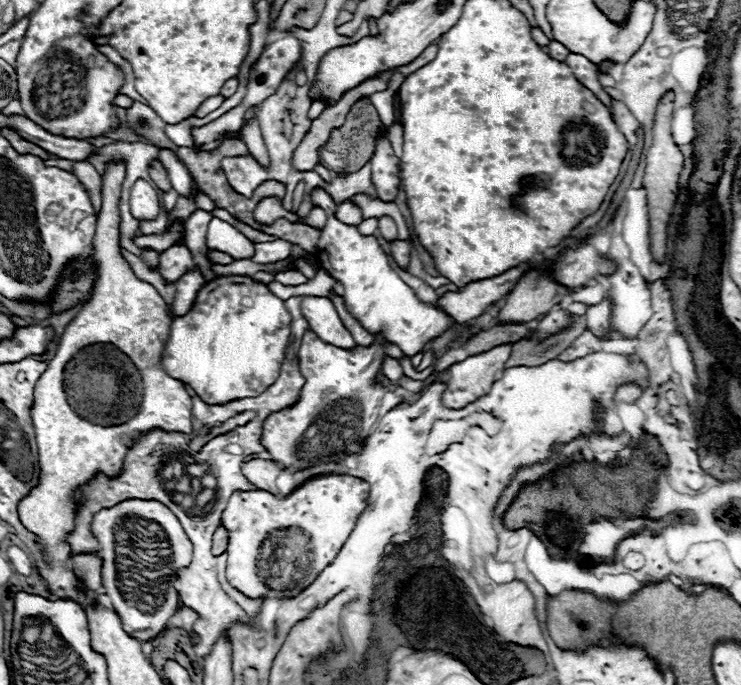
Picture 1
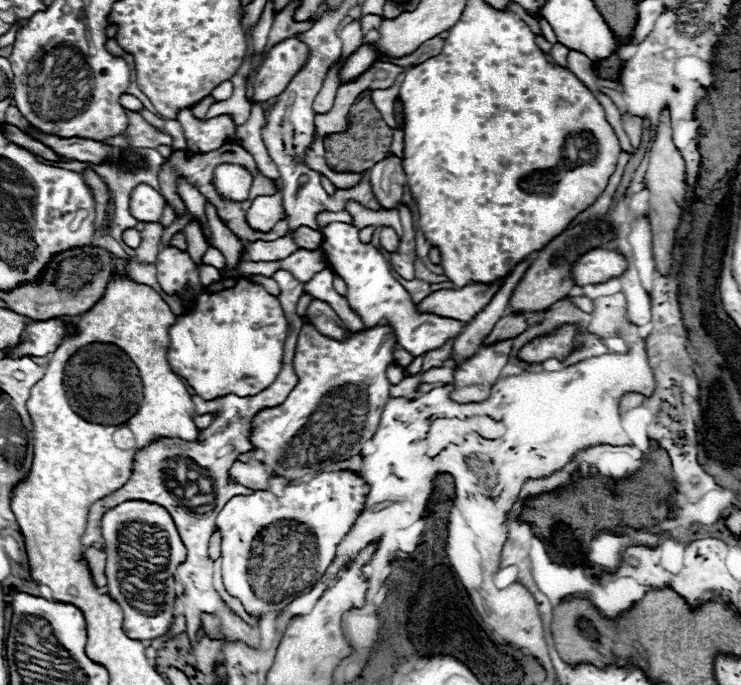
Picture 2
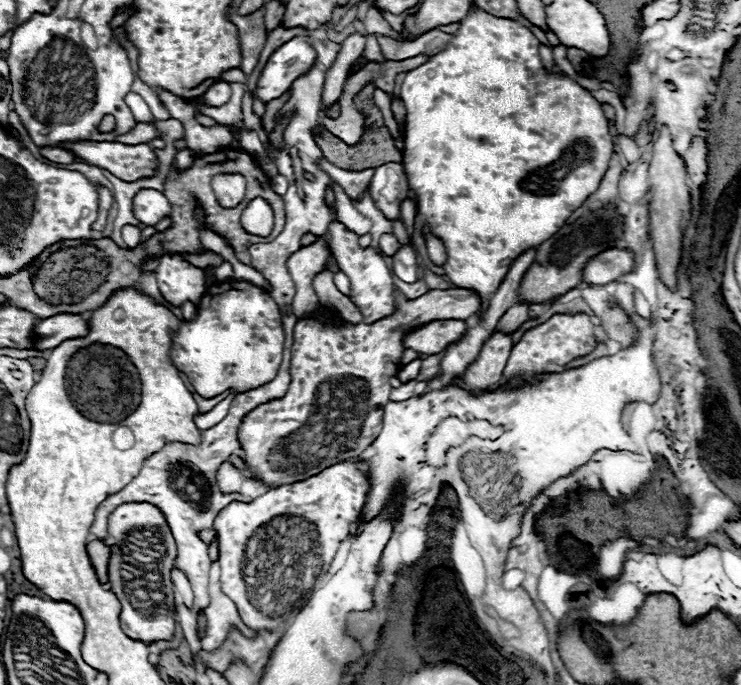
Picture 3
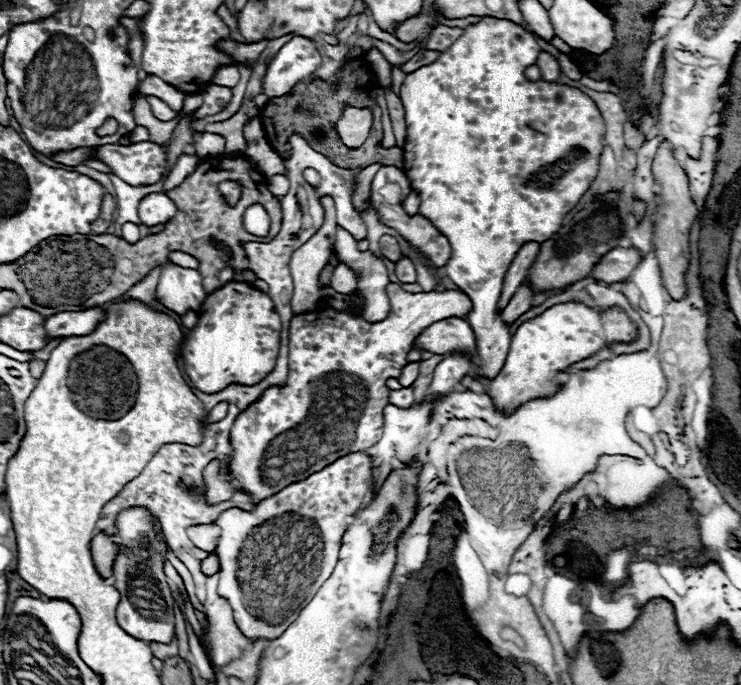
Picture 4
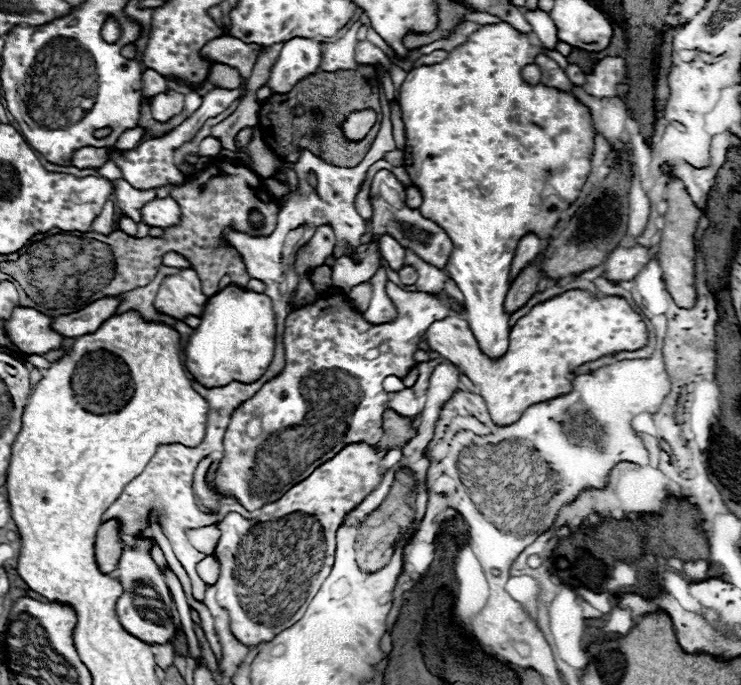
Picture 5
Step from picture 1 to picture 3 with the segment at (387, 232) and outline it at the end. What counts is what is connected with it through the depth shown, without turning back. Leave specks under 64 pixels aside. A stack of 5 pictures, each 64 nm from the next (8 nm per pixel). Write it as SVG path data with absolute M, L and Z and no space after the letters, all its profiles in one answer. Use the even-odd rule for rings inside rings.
M382 234L379 240L379 248L383 255L394 256L400 250L400 242L394 234Z

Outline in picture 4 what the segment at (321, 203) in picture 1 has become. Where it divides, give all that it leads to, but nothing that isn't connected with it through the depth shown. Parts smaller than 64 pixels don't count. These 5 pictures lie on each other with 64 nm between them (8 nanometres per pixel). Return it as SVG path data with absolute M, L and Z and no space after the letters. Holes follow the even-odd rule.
M340 226L336 228L334 254L358 276L356 292L360 292L360 296L364 298L362 318L370 323L384 320L390 313L390 302L386 294L386 286L390 280L384 262L370 250L360 252L356 248L354 236ZM446 318L430 324L416 340L414 346L428 350L432 354L452 354L470 352L474 362L478 360L478 350L470 324L464 318Z

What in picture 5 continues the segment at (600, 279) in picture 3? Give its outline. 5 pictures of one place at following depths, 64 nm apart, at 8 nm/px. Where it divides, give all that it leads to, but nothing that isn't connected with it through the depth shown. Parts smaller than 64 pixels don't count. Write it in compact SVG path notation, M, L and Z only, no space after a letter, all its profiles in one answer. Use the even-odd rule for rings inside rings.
M642 246L634 248L614 248L602 264L602 274L608 280L632 280L650 260L650 250Z

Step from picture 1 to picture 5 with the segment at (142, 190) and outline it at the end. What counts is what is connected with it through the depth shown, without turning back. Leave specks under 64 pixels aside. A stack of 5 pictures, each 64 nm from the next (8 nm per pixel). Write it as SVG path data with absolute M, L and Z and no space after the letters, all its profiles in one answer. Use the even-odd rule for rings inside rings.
M154 198L144 204L142 222L158 228L176 226L180 222L180 206L172 198Z

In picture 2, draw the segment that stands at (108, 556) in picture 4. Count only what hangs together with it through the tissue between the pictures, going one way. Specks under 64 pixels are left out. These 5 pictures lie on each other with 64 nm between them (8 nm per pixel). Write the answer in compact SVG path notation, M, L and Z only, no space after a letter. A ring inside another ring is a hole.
M88 548L84 550L82 558L86 560L88 568L90 568L90 574L92 574L92 580L98 588L106 586L106 576L104 576L104 564L106 564L106 552L104 550L98 550L98 548Z

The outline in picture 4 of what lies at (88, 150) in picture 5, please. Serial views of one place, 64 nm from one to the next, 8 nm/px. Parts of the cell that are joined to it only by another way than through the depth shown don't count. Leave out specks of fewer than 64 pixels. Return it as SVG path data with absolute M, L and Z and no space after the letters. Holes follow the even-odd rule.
M76 148L76 150L70 150L70 152L58 152L52 156L54 162L60 162L60 164L66 164L66 166L76 166L76 164L82 164L84 160L90 158L90 152L88 148Z

